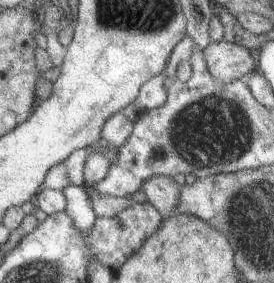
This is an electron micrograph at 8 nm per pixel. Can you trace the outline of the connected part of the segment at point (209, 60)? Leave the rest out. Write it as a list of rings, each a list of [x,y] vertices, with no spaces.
[[[226,40],[211,42],[202,53],[210,75],[225,84],[246,79],[254,70],[250,50]]]

